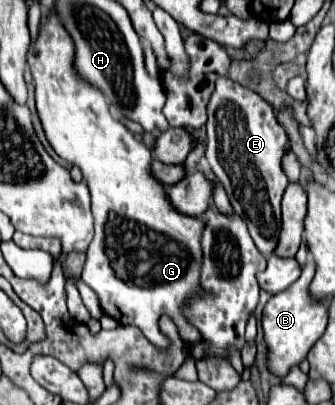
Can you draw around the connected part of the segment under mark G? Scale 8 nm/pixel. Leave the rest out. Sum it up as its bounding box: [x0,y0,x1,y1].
[28,17,202,347]

